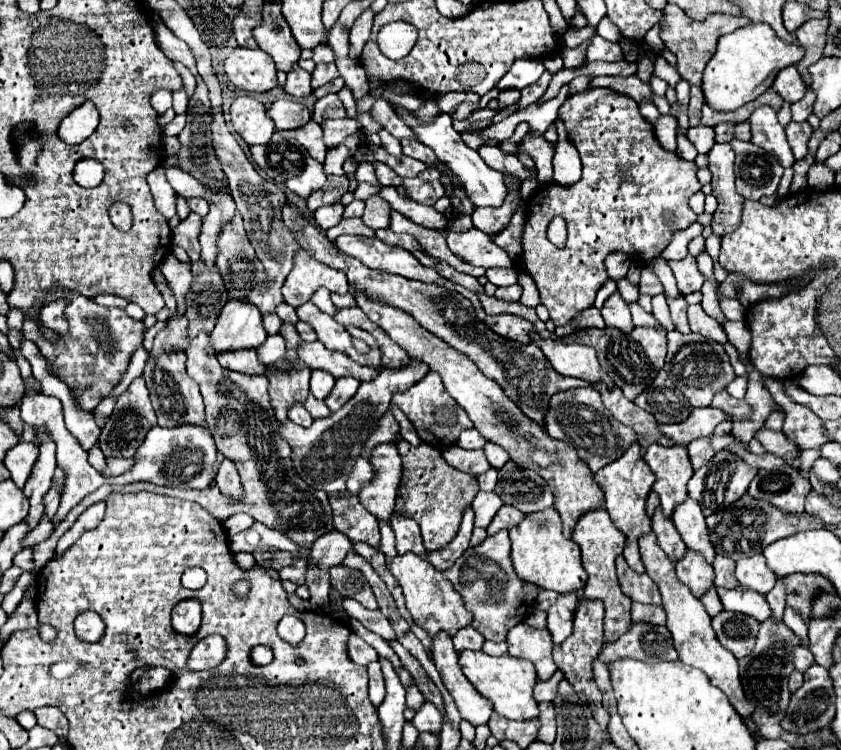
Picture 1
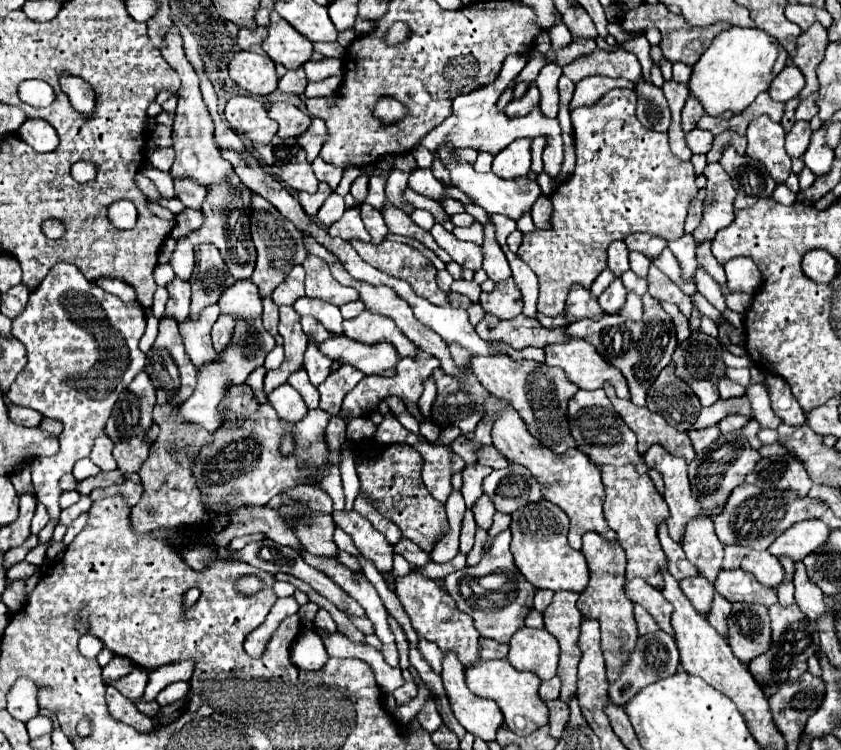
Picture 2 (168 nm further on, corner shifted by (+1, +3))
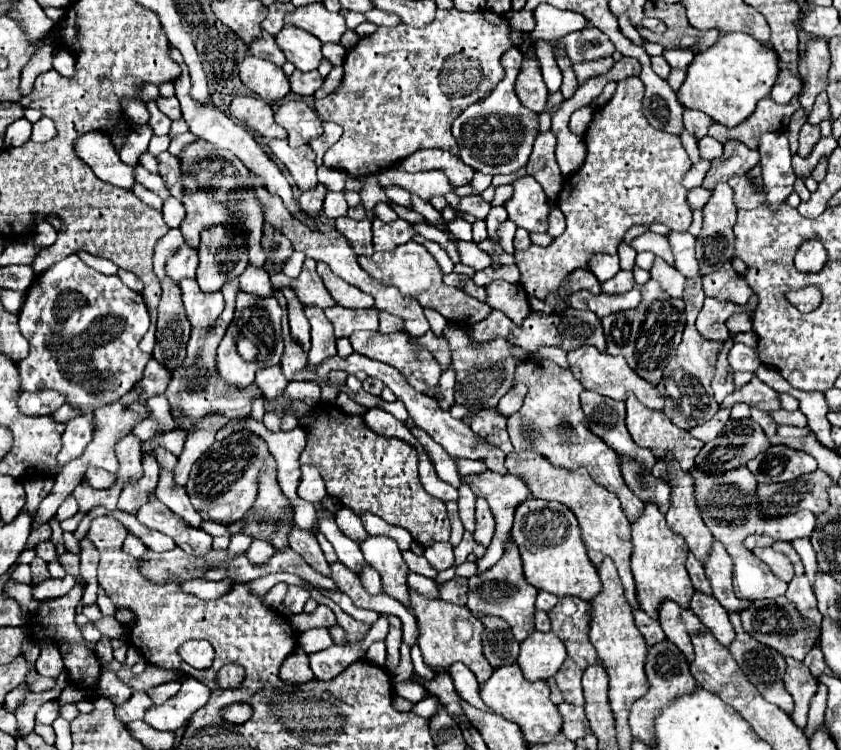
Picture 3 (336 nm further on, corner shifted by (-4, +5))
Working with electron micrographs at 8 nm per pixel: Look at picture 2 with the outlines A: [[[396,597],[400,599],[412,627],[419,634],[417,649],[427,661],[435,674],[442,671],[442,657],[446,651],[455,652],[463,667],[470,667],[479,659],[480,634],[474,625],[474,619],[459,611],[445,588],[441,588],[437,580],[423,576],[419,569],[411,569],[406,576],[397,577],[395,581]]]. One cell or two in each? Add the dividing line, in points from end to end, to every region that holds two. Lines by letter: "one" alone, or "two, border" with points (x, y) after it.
A: two, border (419, 636), (421, 635), (433, 642), (442, 653)

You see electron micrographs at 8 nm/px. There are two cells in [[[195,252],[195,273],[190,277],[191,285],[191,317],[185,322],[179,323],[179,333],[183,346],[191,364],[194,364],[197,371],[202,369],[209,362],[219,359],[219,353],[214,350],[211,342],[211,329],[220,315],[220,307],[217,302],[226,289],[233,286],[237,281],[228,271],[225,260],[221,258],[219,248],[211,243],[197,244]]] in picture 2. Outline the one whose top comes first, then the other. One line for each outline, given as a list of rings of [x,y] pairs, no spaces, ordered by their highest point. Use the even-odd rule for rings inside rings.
[[[211,243],[197,244],[195,252],[195,273],[190,277],[191,318],[198,320],[200,312],[210,305],[217,304],[226,289],[237,281],[228,271],[219,248]]]
[[[213,304],[200,312],[198,320],[192,320],[190,317],[185,322],[179,323],[179,333],[185,352],[197,371],[209,362],[219,359],[219,353],[214,350],[211,342],[212,325],[219,315],[220,307]]]

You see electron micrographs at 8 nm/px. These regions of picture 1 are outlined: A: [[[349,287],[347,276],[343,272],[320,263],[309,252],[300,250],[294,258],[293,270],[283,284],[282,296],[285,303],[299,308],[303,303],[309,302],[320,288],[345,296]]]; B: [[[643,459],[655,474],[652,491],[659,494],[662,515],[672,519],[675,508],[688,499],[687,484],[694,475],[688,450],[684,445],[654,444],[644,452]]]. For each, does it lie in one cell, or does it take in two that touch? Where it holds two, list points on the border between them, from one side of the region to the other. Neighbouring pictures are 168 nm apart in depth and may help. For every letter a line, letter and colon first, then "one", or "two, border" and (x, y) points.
A: one
B: one

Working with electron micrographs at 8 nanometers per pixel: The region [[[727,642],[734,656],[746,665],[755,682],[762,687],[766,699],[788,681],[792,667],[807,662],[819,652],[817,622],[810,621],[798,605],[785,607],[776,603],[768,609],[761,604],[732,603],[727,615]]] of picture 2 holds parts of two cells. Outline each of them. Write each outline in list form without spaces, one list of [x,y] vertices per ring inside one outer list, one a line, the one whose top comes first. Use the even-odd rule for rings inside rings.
[[[735,602],[727,615],[727,642],[734,656],[746,666],[770,647],[768,612],[761,604]]]
[[[779,603],[770,606],[768,612],[771,628],[771,643],[768,651],[753,658],[748,663],[747,670],[754,677],[755,682],[762,687],[766,699],[770,699],[780,685],[789,679],[789,671],[798,663],[807,662],[819,652],[819,632],[817,622],[812,622],[800,611],[798,605],[782,606]]]

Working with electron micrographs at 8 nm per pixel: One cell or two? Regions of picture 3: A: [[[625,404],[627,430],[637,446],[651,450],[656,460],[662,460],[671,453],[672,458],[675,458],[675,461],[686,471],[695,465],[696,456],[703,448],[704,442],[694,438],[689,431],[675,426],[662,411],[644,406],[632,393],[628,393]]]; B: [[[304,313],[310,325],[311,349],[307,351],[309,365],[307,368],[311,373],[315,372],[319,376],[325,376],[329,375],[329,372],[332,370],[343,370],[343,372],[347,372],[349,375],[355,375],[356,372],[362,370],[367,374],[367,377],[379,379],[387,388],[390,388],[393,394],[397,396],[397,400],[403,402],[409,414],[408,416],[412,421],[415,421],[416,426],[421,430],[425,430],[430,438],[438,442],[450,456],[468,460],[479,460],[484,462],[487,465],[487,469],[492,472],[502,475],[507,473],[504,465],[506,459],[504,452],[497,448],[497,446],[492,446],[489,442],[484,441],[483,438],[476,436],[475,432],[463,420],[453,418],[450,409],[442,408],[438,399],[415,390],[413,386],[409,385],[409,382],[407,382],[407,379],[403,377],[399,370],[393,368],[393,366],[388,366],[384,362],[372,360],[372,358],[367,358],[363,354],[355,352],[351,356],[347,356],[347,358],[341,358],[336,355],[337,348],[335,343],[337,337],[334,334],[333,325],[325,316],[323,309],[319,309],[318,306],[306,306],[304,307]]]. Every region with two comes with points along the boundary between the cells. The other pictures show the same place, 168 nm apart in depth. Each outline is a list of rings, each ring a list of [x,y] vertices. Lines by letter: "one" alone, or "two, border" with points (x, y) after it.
A: one
B: two, border (335, 355), (316, 365), (313, 368), (315, 371)

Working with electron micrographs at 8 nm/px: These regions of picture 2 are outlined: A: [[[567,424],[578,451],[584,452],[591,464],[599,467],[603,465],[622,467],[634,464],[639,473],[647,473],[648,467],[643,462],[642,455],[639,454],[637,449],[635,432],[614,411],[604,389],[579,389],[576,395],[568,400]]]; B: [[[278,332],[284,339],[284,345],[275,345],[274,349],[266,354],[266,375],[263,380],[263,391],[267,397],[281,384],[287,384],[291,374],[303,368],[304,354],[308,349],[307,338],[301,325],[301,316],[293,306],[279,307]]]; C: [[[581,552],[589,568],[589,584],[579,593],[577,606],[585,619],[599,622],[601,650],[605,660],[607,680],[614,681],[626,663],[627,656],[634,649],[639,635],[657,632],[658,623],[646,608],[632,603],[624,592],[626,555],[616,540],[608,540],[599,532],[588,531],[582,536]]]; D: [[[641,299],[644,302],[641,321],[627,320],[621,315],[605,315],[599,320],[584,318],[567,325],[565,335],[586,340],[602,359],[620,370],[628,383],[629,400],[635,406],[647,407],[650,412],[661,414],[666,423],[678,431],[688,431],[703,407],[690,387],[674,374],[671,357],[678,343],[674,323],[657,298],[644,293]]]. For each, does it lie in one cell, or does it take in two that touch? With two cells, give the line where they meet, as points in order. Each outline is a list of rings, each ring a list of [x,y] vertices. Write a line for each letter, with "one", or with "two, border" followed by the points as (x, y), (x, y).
A: one
B: two, border (283, 346), (283, 360), (277, 367), (266, 371)
C: two, border (633, 603), (632, 615), (639, 634)
D: two, border (671, 363), (666, 365), (657, 374), (649, 386), (645, 396), (646, 406)

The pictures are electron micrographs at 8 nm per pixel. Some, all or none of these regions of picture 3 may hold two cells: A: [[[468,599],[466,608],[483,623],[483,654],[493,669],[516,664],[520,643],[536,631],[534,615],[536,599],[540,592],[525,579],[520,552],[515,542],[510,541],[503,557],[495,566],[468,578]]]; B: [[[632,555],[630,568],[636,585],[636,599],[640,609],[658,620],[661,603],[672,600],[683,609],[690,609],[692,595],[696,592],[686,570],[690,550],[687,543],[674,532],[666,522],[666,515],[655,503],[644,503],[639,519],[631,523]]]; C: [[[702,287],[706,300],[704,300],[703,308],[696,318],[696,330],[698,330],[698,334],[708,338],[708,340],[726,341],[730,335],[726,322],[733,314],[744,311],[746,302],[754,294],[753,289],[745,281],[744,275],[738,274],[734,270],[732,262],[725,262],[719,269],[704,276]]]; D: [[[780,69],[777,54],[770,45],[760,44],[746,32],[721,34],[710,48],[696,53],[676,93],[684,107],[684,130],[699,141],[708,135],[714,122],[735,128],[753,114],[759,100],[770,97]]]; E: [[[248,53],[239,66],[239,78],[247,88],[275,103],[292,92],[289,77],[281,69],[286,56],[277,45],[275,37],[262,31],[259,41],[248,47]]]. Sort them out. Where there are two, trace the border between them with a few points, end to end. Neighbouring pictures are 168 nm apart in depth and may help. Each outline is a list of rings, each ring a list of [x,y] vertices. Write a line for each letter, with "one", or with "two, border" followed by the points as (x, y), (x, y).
A: two, border (475, 614), (480, 612), (500, 617), (511, 628), (511, 633), (519, 643)
B: one
C: two, border (706, 297), (731, 301), (743, 306)
D: two, border (684, 109), (699, 109), (714, 121)
E: two, border (249, 54), (269, 59), (280, 67)

